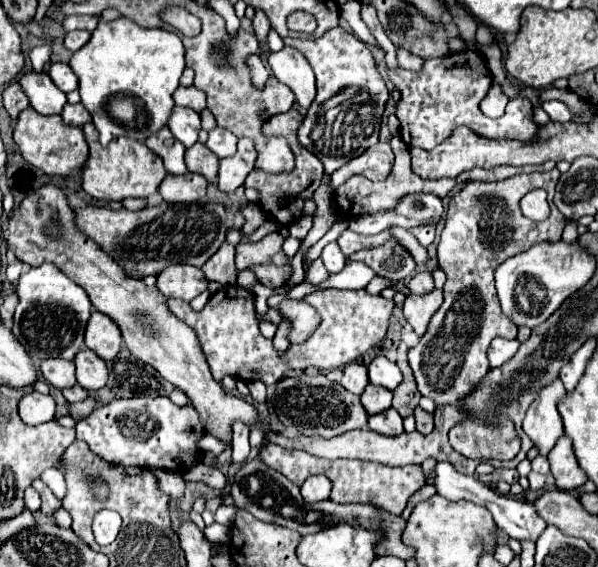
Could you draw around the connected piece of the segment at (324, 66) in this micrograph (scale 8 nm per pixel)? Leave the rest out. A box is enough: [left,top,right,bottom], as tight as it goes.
[283,29,389,173]

